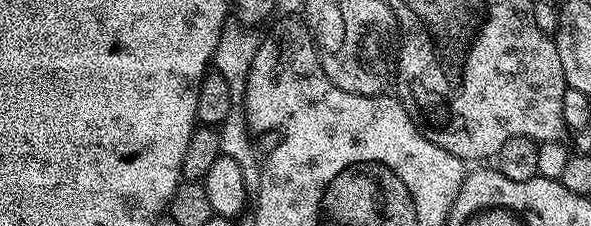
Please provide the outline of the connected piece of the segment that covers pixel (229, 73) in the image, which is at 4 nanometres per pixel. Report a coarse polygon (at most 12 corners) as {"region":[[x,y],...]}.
{"region":[[227,21],[212,63],[235,110],[218,130],[222,157],[254,178],[252,134],[241,107],[260,34]]}

